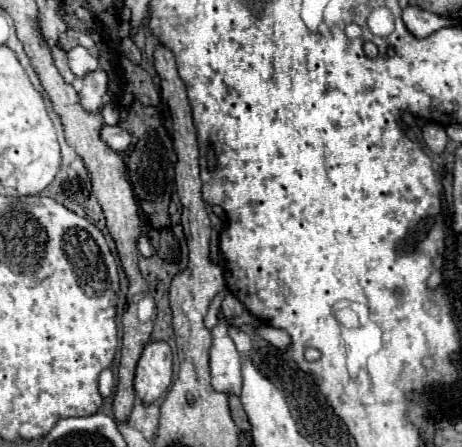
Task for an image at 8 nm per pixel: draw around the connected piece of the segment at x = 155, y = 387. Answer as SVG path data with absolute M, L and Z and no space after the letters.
M166 342L146 344L134 378L136 396L144 404L156 402L172 384L172 350Z

